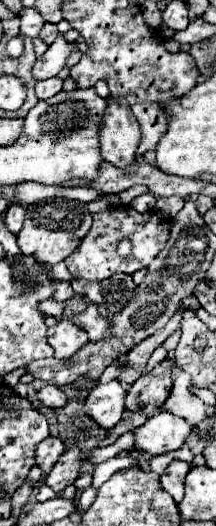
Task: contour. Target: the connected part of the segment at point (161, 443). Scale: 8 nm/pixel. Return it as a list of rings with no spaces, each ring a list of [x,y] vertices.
[[[155,412],[147,418],[147,422],[139,428],[135,428],[135,444],[131,450],[159,456],[173,452],[183,446],[185,438],[189,434],[195,434],[195,428],[191,428],[183,418],[173,416],[169,412]]]

